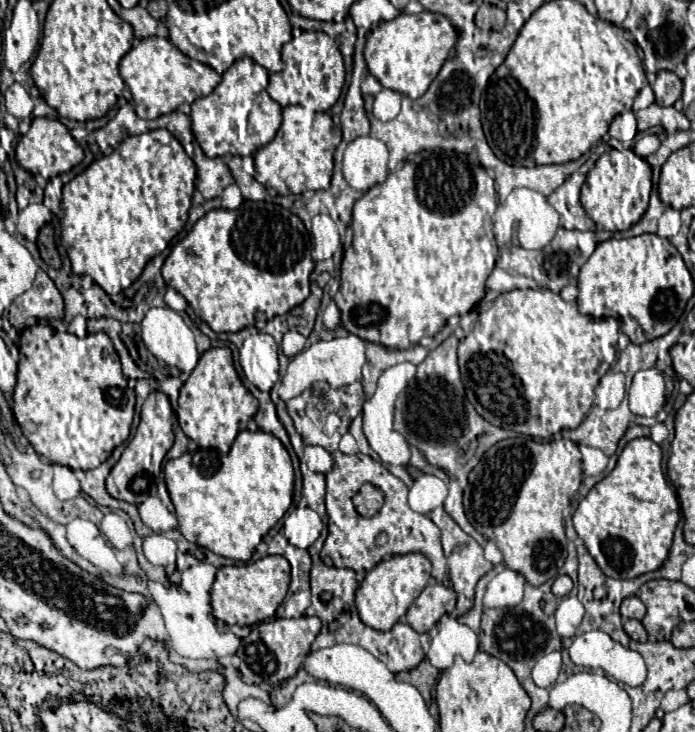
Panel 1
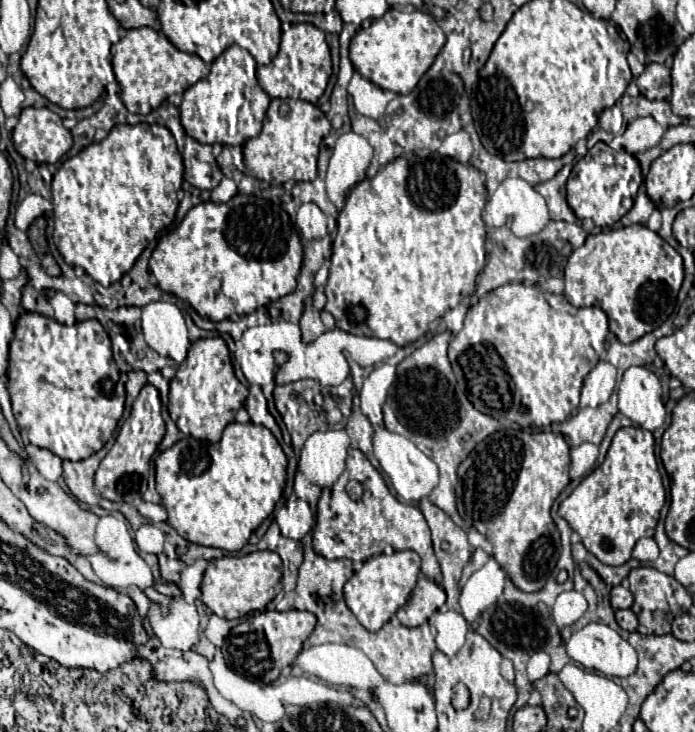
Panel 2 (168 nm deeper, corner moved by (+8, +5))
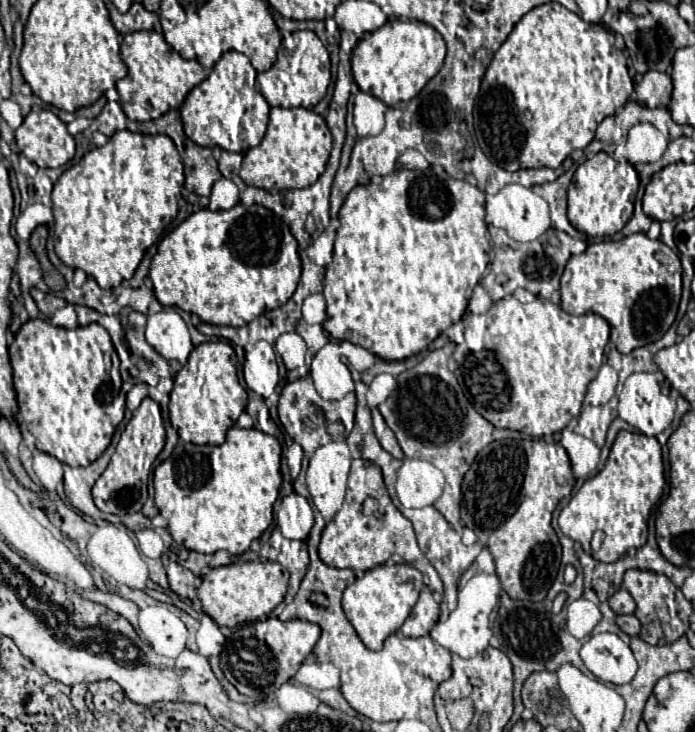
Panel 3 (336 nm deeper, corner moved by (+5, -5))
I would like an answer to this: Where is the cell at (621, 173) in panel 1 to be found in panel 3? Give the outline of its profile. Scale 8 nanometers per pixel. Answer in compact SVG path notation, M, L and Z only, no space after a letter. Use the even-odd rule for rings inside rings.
M605 152L593 154L573 174L567 204L569 222L587 236L613 236L631 218L639 187L639 176L629 162L617 162Z

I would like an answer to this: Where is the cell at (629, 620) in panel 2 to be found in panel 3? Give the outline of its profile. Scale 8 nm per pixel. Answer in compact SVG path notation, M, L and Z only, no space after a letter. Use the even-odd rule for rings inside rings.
M621 614L621 616L617 616L617 624L629 636L637 636L639 634L639 620L633 614Z

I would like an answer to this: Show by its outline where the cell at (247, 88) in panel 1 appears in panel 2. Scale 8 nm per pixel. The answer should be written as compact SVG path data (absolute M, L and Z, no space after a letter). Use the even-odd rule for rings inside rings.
M230 46L212 62L210 74L190 86L184 92L180 104L180 118L186 134L200 144L224 144L242 146L246 140L254 138L266 116L270 96L260 88L256 80L256 62L248 50L240 46Z

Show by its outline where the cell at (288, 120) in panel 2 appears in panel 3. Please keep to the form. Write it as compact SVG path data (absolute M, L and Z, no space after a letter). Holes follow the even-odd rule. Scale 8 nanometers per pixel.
M271 108L269 126L259 146L249 148L239 170L247 186L263 190L307 188L323 174L331 152L331 132L325 120L309 108Z

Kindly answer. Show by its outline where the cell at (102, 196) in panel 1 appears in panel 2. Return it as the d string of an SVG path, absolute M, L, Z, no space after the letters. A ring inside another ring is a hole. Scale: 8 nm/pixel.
M118 124L102 142L90 144L80 154L68 158L52 178L54 204L54 236L58 236L58 252L66 264L80 266L102 286L118 282L142 254L142 250L172 224L178 208L178 192L182 186L184 164L176 148L176 140L168 128L160 124Z

